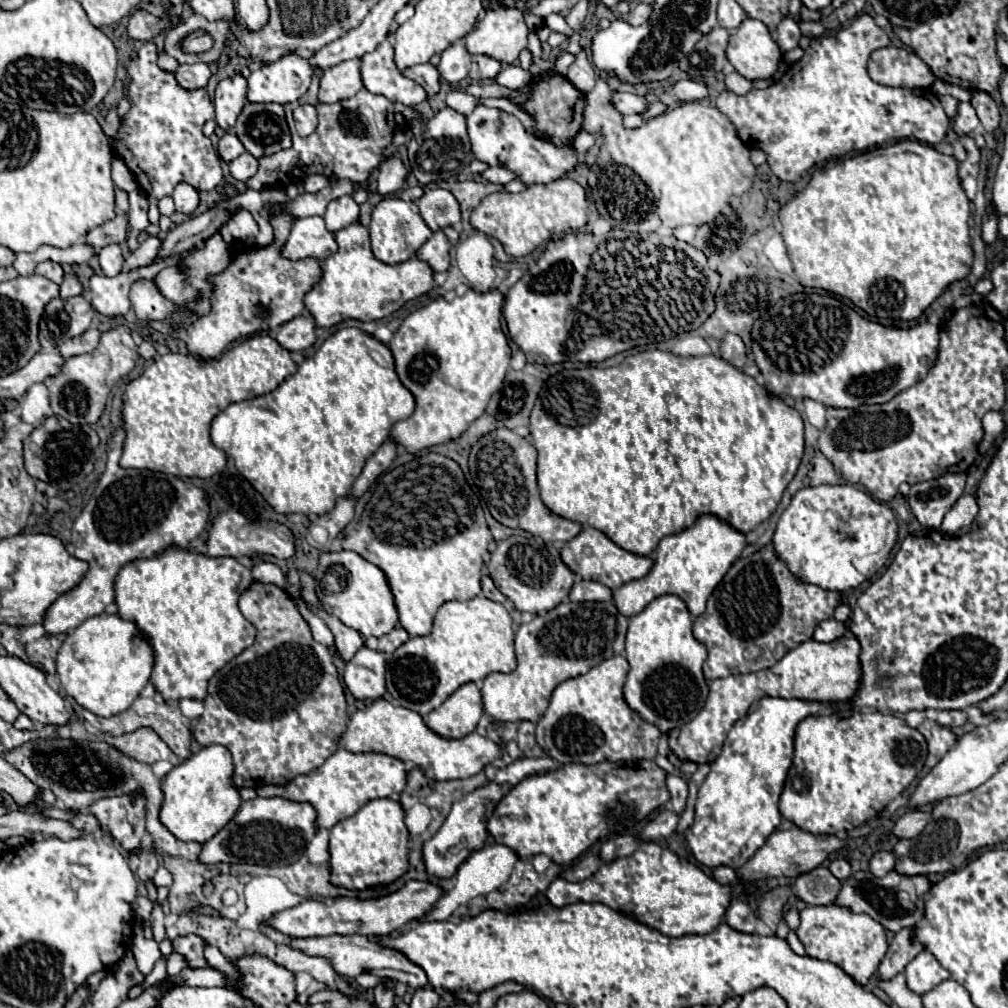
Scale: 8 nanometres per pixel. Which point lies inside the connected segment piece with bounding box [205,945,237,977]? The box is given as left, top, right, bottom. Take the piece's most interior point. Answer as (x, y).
(212, 954)

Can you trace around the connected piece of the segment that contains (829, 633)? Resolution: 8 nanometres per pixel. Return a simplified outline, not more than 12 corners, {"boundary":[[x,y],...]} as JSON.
{"boundary":[[827,619],[817,625],[815,641],[835,641],[847,633],[845,623]]}

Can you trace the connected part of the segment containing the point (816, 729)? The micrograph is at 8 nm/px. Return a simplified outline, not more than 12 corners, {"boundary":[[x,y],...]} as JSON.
{"boundary":[[853,709],[797,725],[779,811],[813,835],[877,817],[925,737]]}

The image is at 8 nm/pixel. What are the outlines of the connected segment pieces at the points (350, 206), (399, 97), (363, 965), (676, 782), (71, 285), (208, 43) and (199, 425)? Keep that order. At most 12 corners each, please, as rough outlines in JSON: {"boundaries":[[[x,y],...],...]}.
{"boundaries":[[[351,195],[327,205],[323,219],[337,233],[359,219]],[[395,35],[363,55],[363,85],[407,107],[427,97],[394,61]],[[365,935],[289,937],[343,977],[371,973],[413,989],[425,971]],[[667,773],[671,809],[683,813],[687,799],[685,779]],[[65,273],[59,297],[69,299],[83,295],[81,279]],[[202,30],[180,42],[190,54],[208,51],[213,39]],[[269,335],[167,353],[123,397],[119,465],[213,477],[209,425],[297,365]]]}

